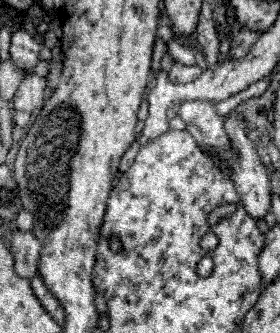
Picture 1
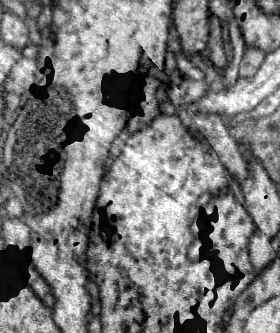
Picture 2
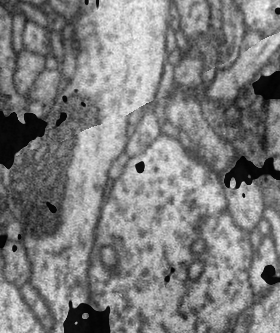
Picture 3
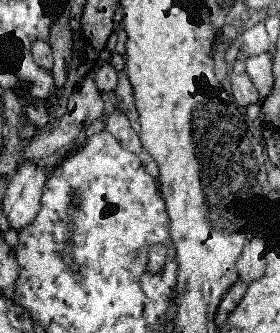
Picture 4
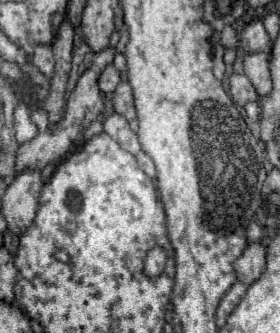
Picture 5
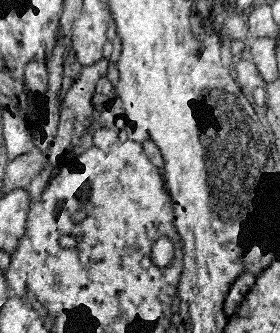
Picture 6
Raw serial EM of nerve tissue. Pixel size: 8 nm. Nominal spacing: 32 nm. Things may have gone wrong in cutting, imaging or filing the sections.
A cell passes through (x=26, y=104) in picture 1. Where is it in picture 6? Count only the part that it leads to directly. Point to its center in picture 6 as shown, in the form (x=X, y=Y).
(x=249, y=77)

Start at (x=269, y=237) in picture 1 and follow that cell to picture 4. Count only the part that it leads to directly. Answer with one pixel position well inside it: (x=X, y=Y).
(x=6, y=270)

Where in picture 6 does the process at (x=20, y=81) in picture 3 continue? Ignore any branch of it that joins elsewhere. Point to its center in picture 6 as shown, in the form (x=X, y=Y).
(x=264, y=50)

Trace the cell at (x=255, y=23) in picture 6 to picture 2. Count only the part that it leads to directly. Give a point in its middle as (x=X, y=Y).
(x=13, y=32)

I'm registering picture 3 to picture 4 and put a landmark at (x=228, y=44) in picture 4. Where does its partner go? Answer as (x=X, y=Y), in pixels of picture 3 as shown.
(x=62, y=40)

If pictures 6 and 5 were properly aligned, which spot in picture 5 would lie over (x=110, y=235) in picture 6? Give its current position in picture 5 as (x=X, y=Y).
(x=101, y=247)

